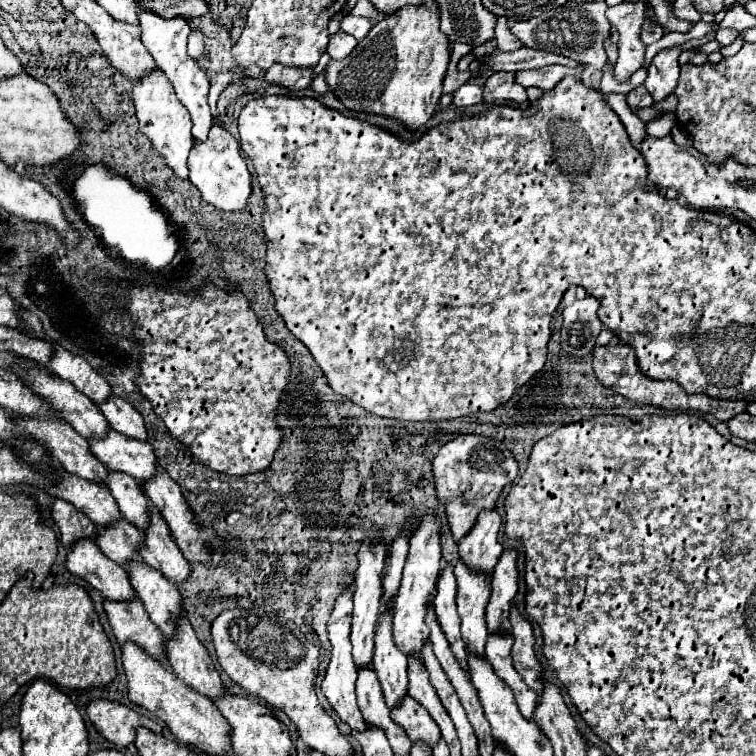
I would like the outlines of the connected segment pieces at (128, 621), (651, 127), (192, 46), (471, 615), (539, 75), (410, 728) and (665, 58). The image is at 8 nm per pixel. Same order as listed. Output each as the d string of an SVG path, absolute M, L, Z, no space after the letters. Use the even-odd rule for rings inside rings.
M135 597L129 601L105 601L103 607L117 643L131 639L141 645L151 657L163 659L163 633L157 629L157 625L151 623L141 599Z
M665 115L665 117L657 119L657 121L647 123L647 135L651 135L651 137L665 137L665 135L669 135L671 127L673 127L673 117Z
M191 31L189 35L189 55L193 59L199 59L203 55L203 35L199 31Z
M461 561L455 565L457 577L457 611L461 617L461 633L465 649L477 657L485 657L487 625L485 625L485 607L491 595L491 581L467 569Z
M551 65L551 67L541 67L541 69L529 69L529 71L517 71L515 73L515 81L523 87L539 87L543 91L553 89L565 75L575 75L581 77L585 71L585 67L577 67L577 69L569 69L569 67L561 67L561 65Z
M405 697L401 707L391 711L391 719L393 719L393 723L397 723L399 727L405 729L411 743L421 741L421 743L427 743L429 747L433 747L433 743L437 743L437 739L441 737L441 733L437 731L437 723L433 723L429 713L411 697Z
M681 47L665 49L655 55L651 67L647 69L649 77L645 81L645 87L651 93L653 103L667 99L675 91L677 79L679 79L679 63L677 63L679 53L681 53Z

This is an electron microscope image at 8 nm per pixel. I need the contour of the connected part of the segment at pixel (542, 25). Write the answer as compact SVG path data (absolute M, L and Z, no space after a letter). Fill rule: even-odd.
M569 1L567 5L547 11L541 17L533 17L529 21L517 21L511 25L511 33L525 45L531 49L539 49L539 51L549 51L549 53L557 53L569 59L575 59L579 63L587 63L595 69L603 69L607 63L607 55L603 49L603 41L607 37L611 37L611 23L605 17L607 5L605 1L599 3L575 3Z

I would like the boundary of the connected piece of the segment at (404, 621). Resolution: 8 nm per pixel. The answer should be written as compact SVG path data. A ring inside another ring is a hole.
M427 515L421 523L421 527L413 533L409 541L409 555L405 561L405 571L401 579L399 593L395 597L393 605L393 639L397 643L397 649L405 653L407 657L421 659L421 647L429 643L429 627L425 623L427 605L431 597L435 595L437 575L441 575L441 545L439 545L439 521L431 515Z

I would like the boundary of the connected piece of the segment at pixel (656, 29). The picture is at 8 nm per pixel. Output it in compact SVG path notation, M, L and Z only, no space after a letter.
M645 18L642 25L642 31L640 34L641 41L645 46L648 46L658 40L660 40L664 35L663 28L656 22Z

